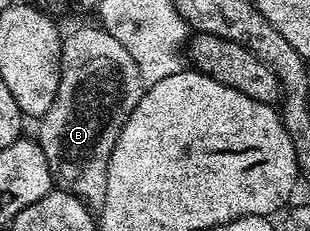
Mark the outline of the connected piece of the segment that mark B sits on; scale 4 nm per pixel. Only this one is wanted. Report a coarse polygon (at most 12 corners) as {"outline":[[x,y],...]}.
{"outline":[[100,25],[64,35],[35,133],[90,208],[139,104],[138,59]]}

